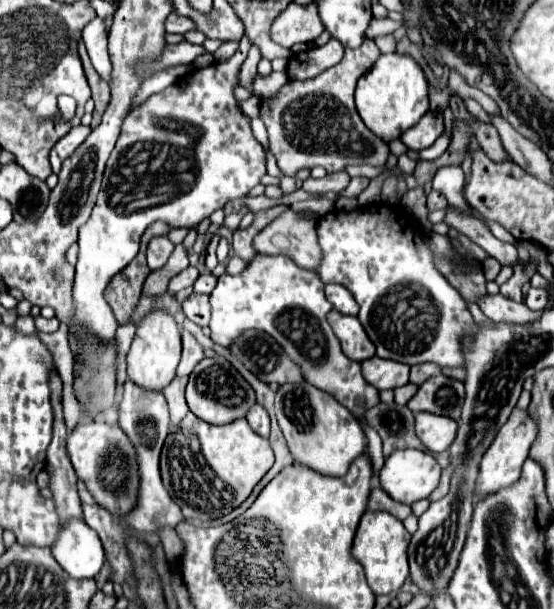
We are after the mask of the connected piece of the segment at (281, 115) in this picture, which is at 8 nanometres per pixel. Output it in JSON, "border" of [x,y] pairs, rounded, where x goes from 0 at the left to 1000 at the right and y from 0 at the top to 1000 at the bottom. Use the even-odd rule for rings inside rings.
{"border":[[[671,64],[646,80],[625,80],[621,97],[596,117],[560,133],[523,133],[491,163],[473,163],[469,195],[487,222],[487,248],[495,251],[509,287],[534,291],[545,274],[585,274],[592,284],[621,281],[628,271],[690,274],[704,255],[700,238],[682,228],[650,195],[639,172],[643,133],[686,94]]]}

